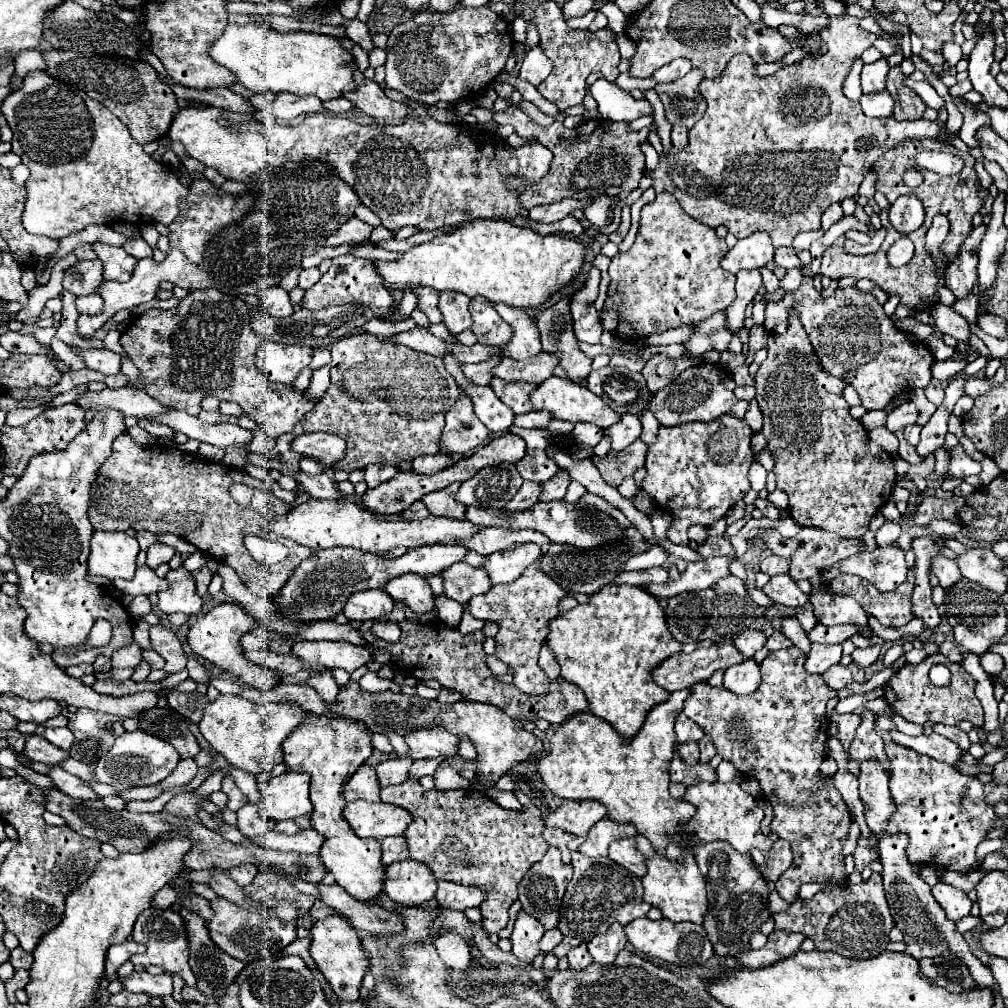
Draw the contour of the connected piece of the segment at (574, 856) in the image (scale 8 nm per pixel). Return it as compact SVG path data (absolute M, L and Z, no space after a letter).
M571 852L571 864L575 872L567 884L557 926L563 936L577 936L589 942L593 936L605 932L611 926L611 922L617 920L619 924L627 926L629 922L645 916L651 910L651 904L643 900L641 878L637 878L623 866L611 862L609 858L591 860L581 852Z

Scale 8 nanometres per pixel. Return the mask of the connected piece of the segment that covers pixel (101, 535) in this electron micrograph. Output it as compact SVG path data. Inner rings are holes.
M95 530L91 538L89 574L113 578L131 578L135 574L135 558L139 544L125 532L103 532Z

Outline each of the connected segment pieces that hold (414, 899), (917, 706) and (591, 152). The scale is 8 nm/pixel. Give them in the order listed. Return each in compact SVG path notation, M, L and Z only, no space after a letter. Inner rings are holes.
M403 860L385 866L383 892L403 906L427 906L435 898L437 880L427 864Z
M933 654L927 656L919 664L905 664L899 672L891 676L891 680L883 686L885 690L885 700L889 702L891 710L901 714L905 720L915 722L915 724L925 724L925 722L941 722L941 724L951 724L957 726L961 720L971 720L973 726L983 726L983 710L981 704L975 696L975 680L971 674L965 672L963 666L953 664L949 658L943 654ZM933 664L945 664L951 670L951 684L949 686L935 686L929 680L929 668Z
M509 106L505 112L495 114L495 122L499 126L510 124L515 132L523 138L535 138L543 146L553 152L553 164L543 180L535 184L535 188L523 188L523 208L535 208L541 204L553 204L563 198L579 198L589 200L589 196L615 196L617 190L631 192L639 186L645 168L645 154L641 152L641 144L647 142L651 128L645 132L629 132L629 123L611 122L611 120L587 120L579 126L565 128L563 122L555 120L551 126L541 128L535 126L517 106Z

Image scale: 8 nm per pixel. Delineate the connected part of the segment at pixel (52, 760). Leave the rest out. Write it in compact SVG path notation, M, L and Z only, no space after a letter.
M37 734L27 736L23 754L27 754L27 758L31 758L31 760L39 760L39 762L45 762L45 764L61 764L63 760L71 758L69 752L53 746L43 736L37 736Z

